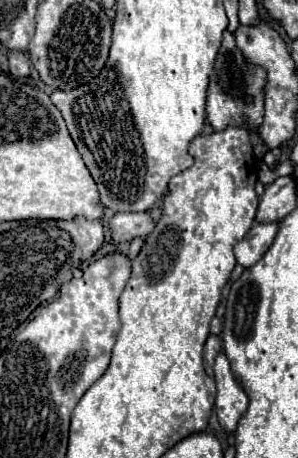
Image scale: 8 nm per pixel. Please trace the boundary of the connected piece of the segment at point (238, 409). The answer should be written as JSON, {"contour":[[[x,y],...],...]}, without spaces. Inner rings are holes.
{"contour":[[[224,353],[216,357],[214,373],[216,373],[216,387],[218,387],[218,395],[216,395],[218,421],[226,433],[234,433],[240,417],[246,413],[248,397],[242,391],[242,387],[236,383]]]}

